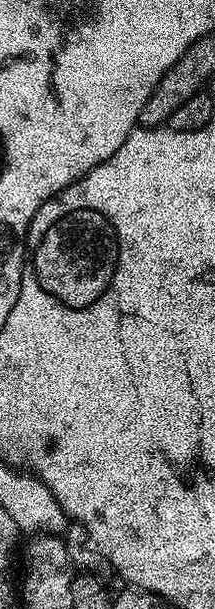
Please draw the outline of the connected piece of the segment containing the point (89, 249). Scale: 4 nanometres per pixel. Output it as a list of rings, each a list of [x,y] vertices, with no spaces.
[[[97,211],[71,212],[47,229],[43,240],[40,240],[37,248],[32,251],[31,269],[46,292],[57,297],[63,305],[81,310],[99,300],[99,296],[111,284],[113,275],[117,272],[117,233],[114,232],[112,224]]]

